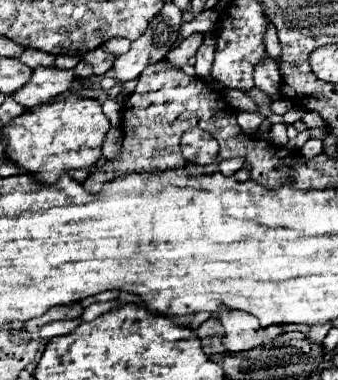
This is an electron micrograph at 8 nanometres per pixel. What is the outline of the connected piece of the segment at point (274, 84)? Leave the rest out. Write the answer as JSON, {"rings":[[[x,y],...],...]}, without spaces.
{"rings":[[[267,57],[263,63],[259,63],[255,67],[255,87],[265,93],[271,99],[279,99],[281,97],[281,73],[277,63]]]}

